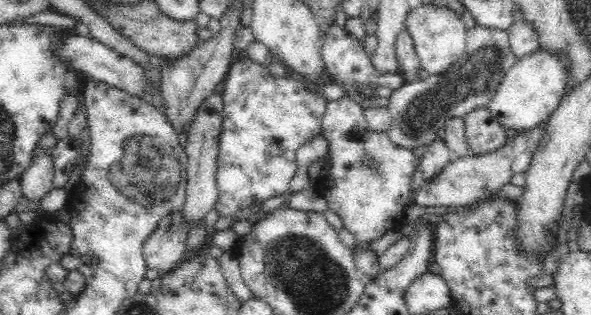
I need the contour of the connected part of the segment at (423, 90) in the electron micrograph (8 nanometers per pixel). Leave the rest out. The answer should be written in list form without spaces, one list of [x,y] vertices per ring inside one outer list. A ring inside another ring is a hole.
[[[475,24],[467,29],[466,50],[446,71],[438,75],[430,75],[426,79],[416,79],[416,81],[402,84],[398,89],[392,91],[387,105],[391,113],[391,126],[386,133],[392,143],[408,149],[421,147],[437,136],[438,129],[442,129],[448,118],[464,117],[464,114],[475,110],[477,107],[487,107],[492,94],[502,81],[506,71],[516,63],[516,56],[512,54],[507,31]]]

